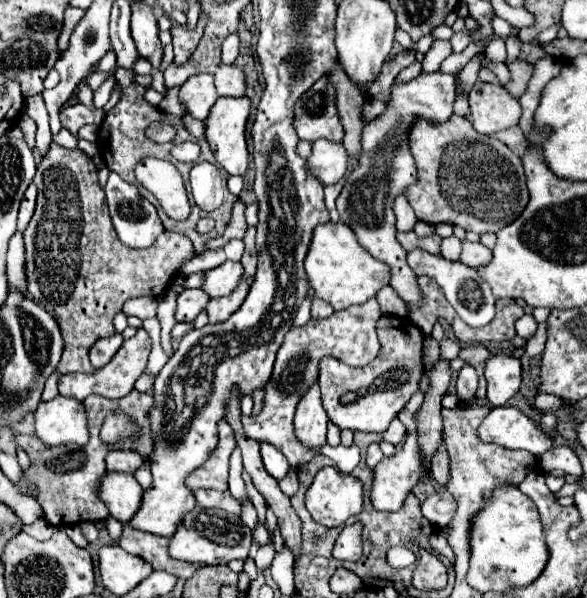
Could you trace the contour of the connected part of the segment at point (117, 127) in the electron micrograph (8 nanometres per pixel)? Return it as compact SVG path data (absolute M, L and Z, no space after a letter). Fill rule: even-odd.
M117 68L115 70L115 80L121 84L121 100L115 108L111 108L103 120L103 124L99 126L99 136L97 136L97 148L99 148L99 154L105 162L105 166L111 170L111 172L117 172L121 178L125 178L127 182L131 184L137 184L135 180L135 164L137 160L141 158L161 158L161 160L169 160L177 166L177 170L183 174L183 176L189 176L189 164L181 164L181 162L175 162L173 156L169 154L171 150L171 144L157 144L153 140L149 140L145 136L145 130L149 128L151 122L167 122L171 126L177 126L177 136L175 140L193 140L195 138L181 126L181 120L177 116L169 116L165 112L159 112L159 108L151 106L145 102L143 94L145 94L145 88L143 86L137 86L133 84L133 72L123 72L123 68Z

